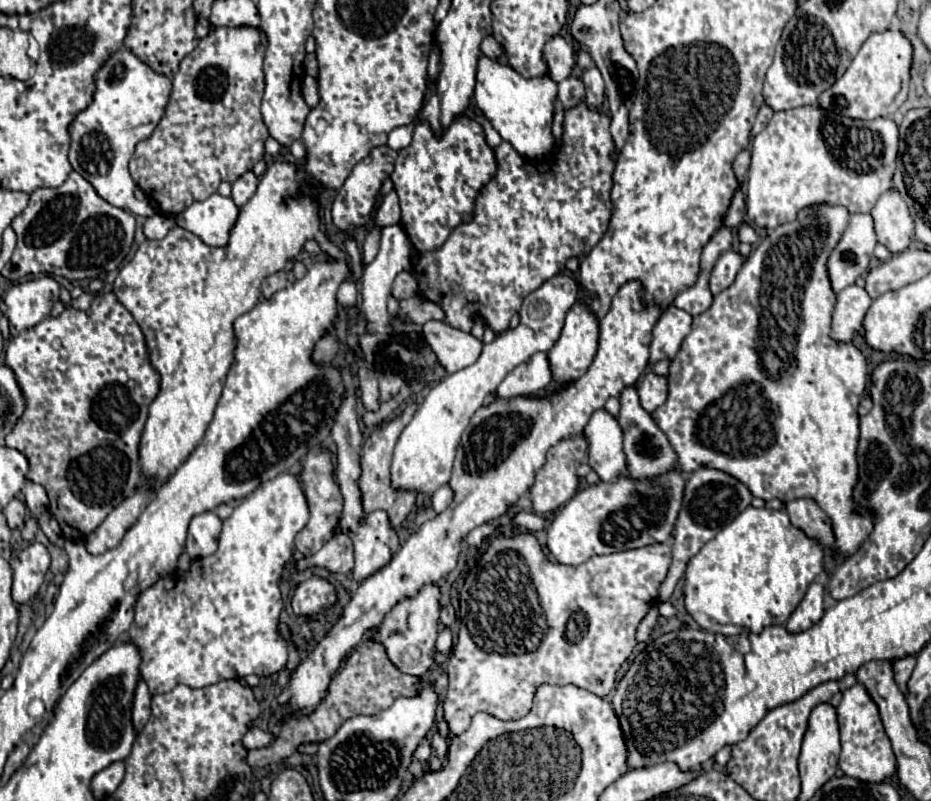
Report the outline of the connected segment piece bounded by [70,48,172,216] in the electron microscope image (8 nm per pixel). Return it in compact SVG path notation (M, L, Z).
M122 48L102 66L102 70L98 70L92 104L70 124L72 168L82 174L96 188L98 196L112 206L130 210L140 216L152 216L156 212L152 202L136 200L136 184L128 172L128 162L136 144L146 140L164 116L170 92L172 82L166 76L140 62L134 54L130 54L128 48Z

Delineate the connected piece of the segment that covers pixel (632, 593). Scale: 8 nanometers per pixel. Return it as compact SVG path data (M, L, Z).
M528 532L498 536L482 554L476 572L468 574L460 592L458 644L448 662L450 688L442 704L450 734L458 736L466 732L476 712L486 712L500 720L526 716L542 684L574 684L606 698L616 688L620 666L638 644L638 624L658 602L658 588L668 574L670 562L670 542L662 542L608 556L594 556L580 566L562 566L552 564L542 554L538 540Z

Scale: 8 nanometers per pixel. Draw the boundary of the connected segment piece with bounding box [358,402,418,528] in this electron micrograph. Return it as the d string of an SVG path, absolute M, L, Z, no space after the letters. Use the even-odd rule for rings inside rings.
M408 402L408 406L402 410L400 416L396 416L394 420L386 422L384 426L376 428L372 432L372 436L366 440L364 448L362 448L362 458L360 458L360 468L362 468L362 474L360 474L360 480L358 480L358 486L360 486L360 492L362 492L362 508L364 508L364 514L370 514L370 512L376 512L376 510L384 510L390 518L390 524L392 528L398 528L404 524L404 520L408 518L414 502L416 502L416 494L410 494L410 492L396 492L392 490L390 486L390 460L392 460L392 450L398 442L398 436L402 434L402 430L408 426L410 418L414 416L416 412L416 404L414 402Z

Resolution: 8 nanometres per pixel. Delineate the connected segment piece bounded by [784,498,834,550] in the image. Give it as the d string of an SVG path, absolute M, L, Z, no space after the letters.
M812 498L786 500L784 510L790 516L794 526L802 528L812 538L820 538L820 542L826 546L826 550L832 548L834 536L832 536L830 520L826 518L824 510Z

